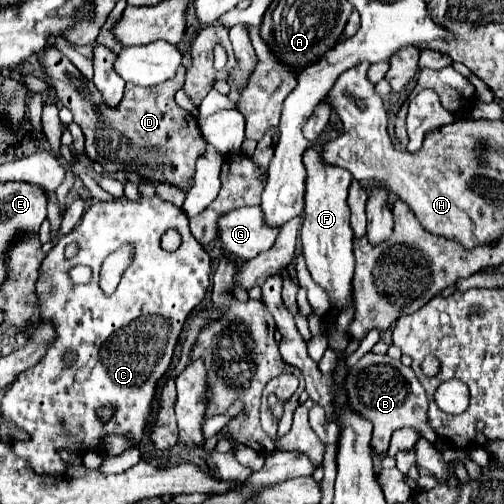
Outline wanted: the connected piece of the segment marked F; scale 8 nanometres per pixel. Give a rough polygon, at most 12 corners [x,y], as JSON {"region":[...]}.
{"region":[[304,154],[304,258],[338,324],[342,352],[352,322],[352,174]]}

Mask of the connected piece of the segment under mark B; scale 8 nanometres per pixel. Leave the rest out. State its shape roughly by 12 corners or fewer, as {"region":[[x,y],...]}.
{"region":[[374,352],[346,374],[346,402],[372,422],[372,450],[412,426],[436,442],[412,368]]}

